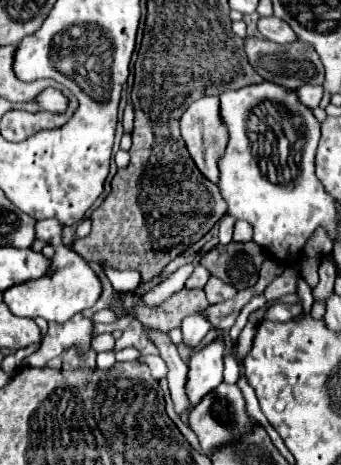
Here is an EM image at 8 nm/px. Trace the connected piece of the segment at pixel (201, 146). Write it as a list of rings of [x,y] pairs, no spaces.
[[[206,96],[192,102],[180,120],[180,130],[186,148],[200,172],[216,184],[218,158],[226,146],[226,128],[220,124],[218,98]]]

